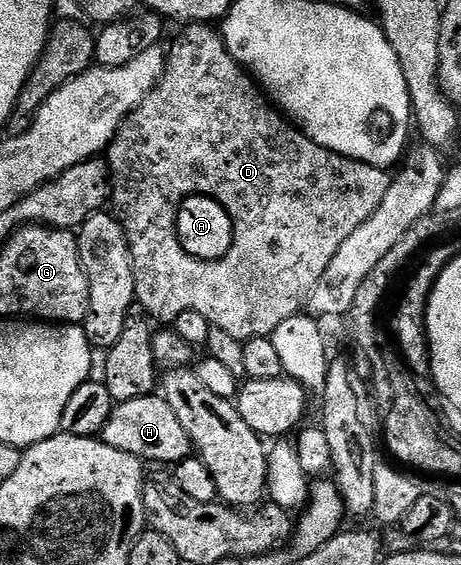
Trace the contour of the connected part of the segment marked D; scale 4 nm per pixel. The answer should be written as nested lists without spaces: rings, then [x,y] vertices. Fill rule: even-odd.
[[[193,23],[187,28],[181,43],[176,43],[166,55],[166,66],[160,84],[148,94],[132,111],[120,126],[120,131],[112,138],[112,143],[106,152],[106,166],[110,172],[110,203],[114,214],[124,227],[128,238],[128,248],[132,254],[134,269],[134,285],[136,286],[136,303],[148,312],[157,324],[172,325],[182,313],[202,313],[206,321],[213,327],[222,329],[222,333],[230,333],[230,337],[241,341],[249,339],[267,339],[272,336],[282,321],[287,321],[305,310],[308,298],[314,293],[318,281],[322,281],[322,273],[326,273],[326,265],[334,261],[334,253],[342,249],[346,237],[370,217],[388,192],[390,175],[383,167],[366,165],[357,159],[334,153],[322,145],[318,145],[310,137],[306,137],[299,127],[293,125],[273,104],[269,96],[258,86],[235,57],[228,52],[224,44],[224,36],[215,26],[206,23]],[[191,195],[208,195],[217,199],[230,213],[234,221],[234,245],[230,245],[230,253],[221,259],[199,259],[190,257],[176,236],[176,214],[184,199]]]

